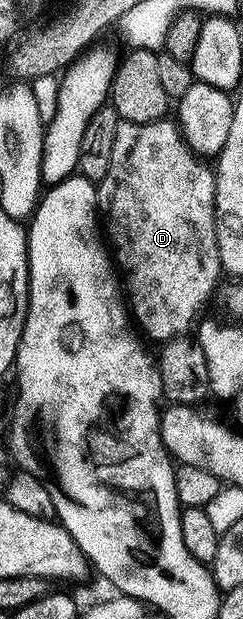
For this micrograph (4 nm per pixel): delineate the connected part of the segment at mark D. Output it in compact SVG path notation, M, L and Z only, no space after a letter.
M174 119L158 120L152 124L120 123L117 143L113 145L113 167L109 170L109 178L97 185L99 211L114 263L125 285L129 311L148 341L174 342L186 337L187 331L200 323L202 312L220 291L219 279L224 279L225 273L218 250L215 179L216 169L200 159Z

